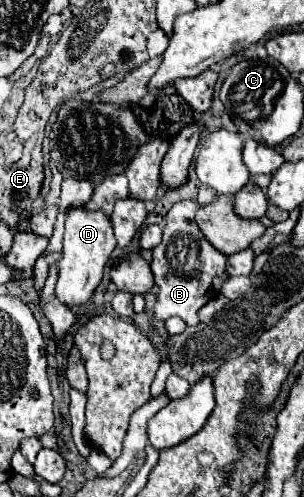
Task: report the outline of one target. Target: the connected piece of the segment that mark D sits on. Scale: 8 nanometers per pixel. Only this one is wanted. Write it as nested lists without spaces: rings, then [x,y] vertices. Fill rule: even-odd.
[[[83,208],[69,210],[67,220],[65,220],[63,258],[57,264],[59,266],[59,278],[57,278],[55,294],[57,294],[59,302],[69,306],[71,310],[87,304],[93,298],[97,286],[101,284],[105,264],[109,262],[115,246],[117,244],[115,244],[115,236],[111,230],[111,222],[101,210],[95,210],[95,212],[89,212]]]

